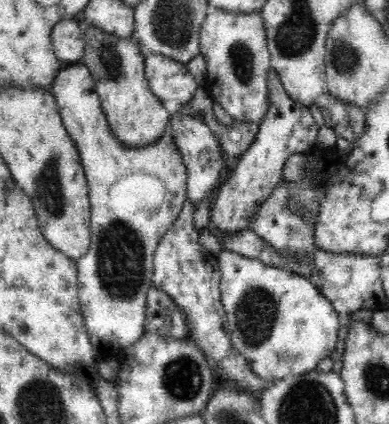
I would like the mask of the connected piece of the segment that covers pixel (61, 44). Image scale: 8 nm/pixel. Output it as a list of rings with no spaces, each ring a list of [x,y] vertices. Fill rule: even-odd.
[[[61,19],[52,30],[52,49],[56,57],[69,64],[80,63],[84,57],[84,23],[77,20]]]

